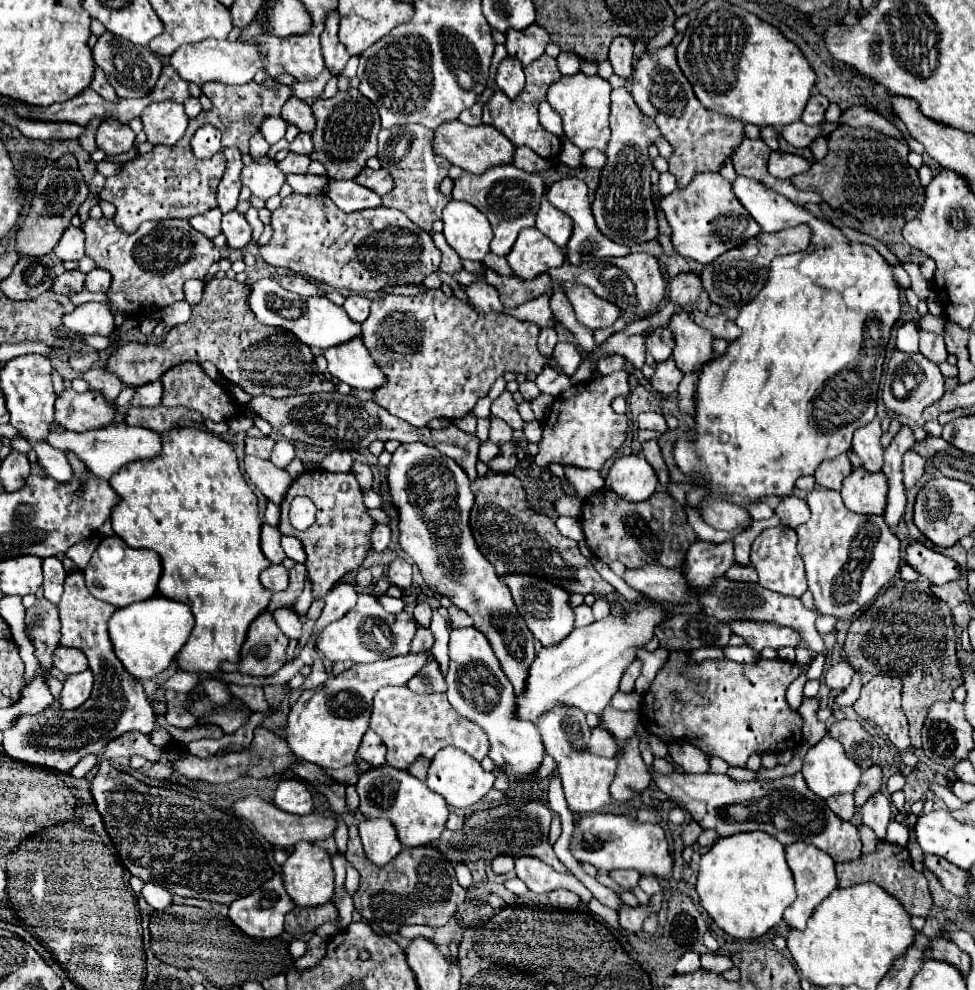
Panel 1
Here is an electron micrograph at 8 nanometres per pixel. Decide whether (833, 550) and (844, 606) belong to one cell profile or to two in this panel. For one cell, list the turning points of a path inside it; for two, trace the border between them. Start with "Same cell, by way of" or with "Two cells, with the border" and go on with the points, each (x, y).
Same cell, by way of (827, 605)

